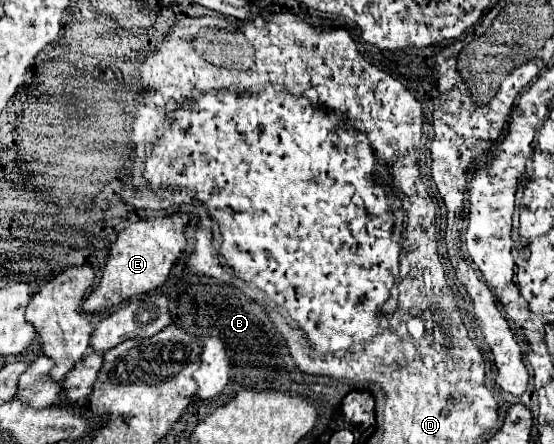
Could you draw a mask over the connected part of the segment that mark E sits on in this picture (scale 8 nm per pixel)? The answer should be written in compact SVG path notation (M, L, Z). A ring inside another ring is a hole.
M172 214L164 218L142 220L124 228L110 248L100 284L88 294L88 298L82 304L82 310L88 314L104 312L106 308L108 310L116 308L128 298L152 292L158 286L162 286L170 274L170 268L174 266L174 262L182 256L186 248L184 230L188 220L190 220L188 214Z

